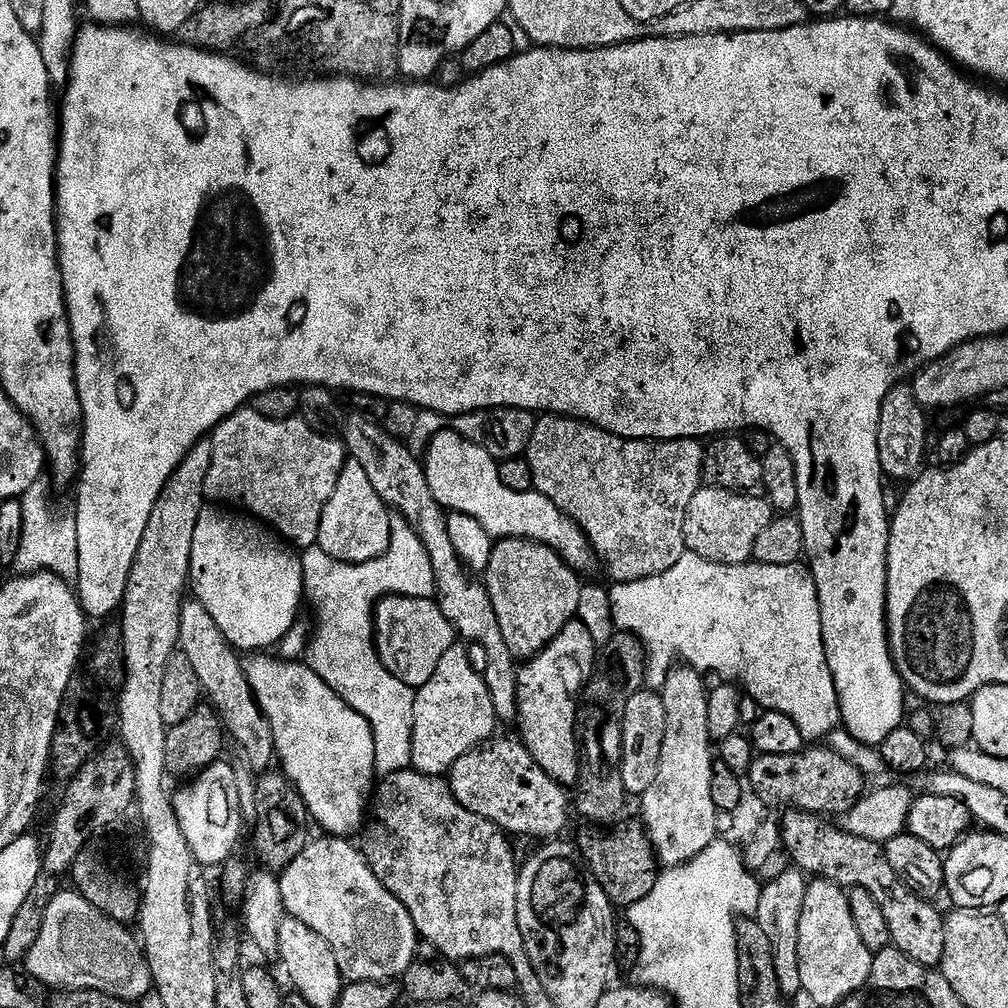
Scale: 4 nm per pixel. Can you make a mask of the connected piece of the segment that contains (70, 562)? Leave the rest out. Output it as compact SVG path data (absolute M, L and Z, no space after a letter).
M46 476L30 486L25 496L21 497L20 506L23 522L23 534L19 542L19 552L12 565L17 575L32 575L35 572L49 571L60 576L68 583L75 583L78 574L77 528L75 517L66 518L59 512L52 496L53 481Z

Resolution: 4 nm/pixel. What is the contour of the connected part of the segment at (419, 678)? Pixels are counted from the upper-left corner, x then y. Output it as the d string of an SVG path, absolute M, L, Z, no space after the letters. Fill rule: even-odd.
M386 596L375 607L375 649L381 663L395 672L403 684L419 690L434 674L442 654L454 647L458 633L435 599L414 596Z

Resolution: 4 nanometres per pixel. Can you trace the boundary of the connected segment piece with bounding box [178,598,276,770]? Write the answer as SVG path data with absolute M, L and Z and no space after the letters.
M196 598L185 602L178 612L180 622L179 647L184 648L183 659L188 659L191 672L199 680L200 687L212 699L220 710L224 724L232 735L232 740L244 751L244 756L254 767L264 770L273 763L276 756L274 734L271 733L270 722L264 716L256 696L248 684L248 677L241 668L241 657L227 643L223 634L214 622L214 618L205 610Z

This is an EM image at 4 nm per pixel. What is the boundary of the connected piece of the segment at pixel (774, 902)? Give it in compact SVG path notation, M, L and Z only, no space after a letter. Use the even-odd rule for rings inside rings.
M787 870L763 885L760 901L754 919L761 924L770 938L772 947L773 971L776 972L778 988L785 997L800 996L800 970L798 968L798 918L802 918L802 902L806 898L809 881L799 870Z

